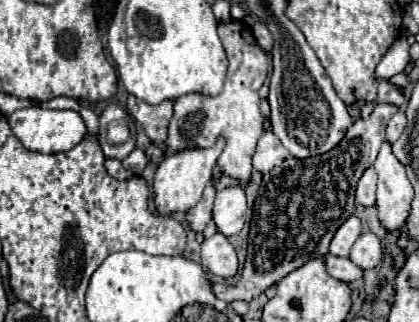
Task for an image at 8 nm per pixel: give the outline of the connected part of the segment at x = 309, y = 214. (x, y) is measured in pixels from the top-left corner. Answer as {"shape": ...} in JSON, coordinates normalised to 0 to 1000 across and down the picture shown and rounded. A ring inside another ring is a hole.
{"shape":[[[897,323],[883,366],[850,373],[831,398],[816,441],[788,472],[730,497],[687,484],[678,509],[649,522],[649,534],[630,547],[606,627],[582,851],[563,888],[506,882],[516,925],[535,938],[597,938],[683,851],[726,826],[735,807],[778,795],[792,733],[816,702],[816,689],[845,665],[850,565],[897,497],[907,447],[916,441],[921,385],[945,348],[950,329],[940,323]]]}

